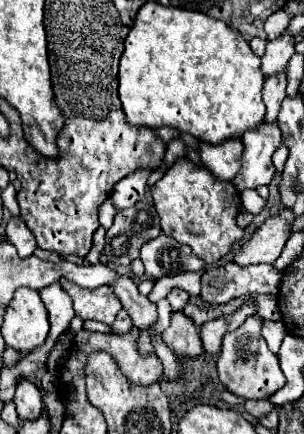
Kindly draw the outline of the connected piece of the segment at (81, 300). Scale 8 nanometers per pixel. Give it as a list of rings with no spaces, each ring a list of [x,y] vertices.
[[[60,281],[62,289],[72,297],[74,311],[80,319],[94,319],[102,321],[106,325],[112,325],[118,311],[122,309],[120,299],[114,295],[110,287],[98,287],[98,289],[82,289],[78,285],[72,285],[70,281]]]

